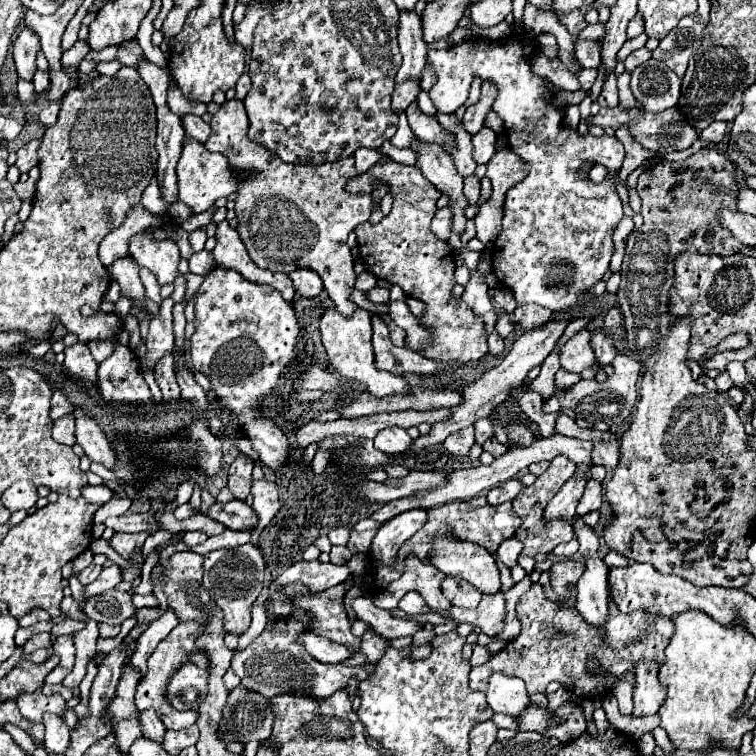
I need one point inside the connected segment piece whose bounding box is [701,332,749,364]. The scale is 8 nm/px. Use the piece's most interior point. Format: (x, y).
(739, 340)

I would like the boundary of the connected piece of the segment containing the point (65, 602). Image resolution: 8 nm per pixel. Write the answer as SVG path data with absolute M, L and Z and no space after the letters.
M69 596L69 598L63 598L63 600L61 600L61 604L59 604L59 608L61 608L61 614L65 614L67 618L87 622L87 616L85 616L83 608L81 608L81 606L71 598L71 596Z

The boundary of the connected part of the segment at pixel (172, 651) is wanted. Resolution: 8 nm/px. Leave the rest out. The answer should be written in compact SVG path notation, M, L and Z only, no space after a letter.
M181 622L181 624L177 624L173 628L173 634L169 634L169 638L159 642L155 654L149 658L149 670L147 670L145 678L139 680L139 686L137 686L137 694L135 694L137 710L155 708L157 716L163 720L165 728L169 728L169 730L183 730L183 728L195 724L197 718L199 718L199 714L195 710L187 710L187 712L173 710L173 706L169 706L169 702L165 700L165 686L167 686L169 676L173 676L173 670L177 670L189 658L191 652L197 652L197 638L199 638L201 630L203 630L203 626L197 624L197 622Z

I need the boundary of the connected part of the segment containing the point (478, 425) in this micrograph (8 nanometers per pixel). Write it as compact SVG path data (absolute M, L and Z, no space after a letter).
M479 418L473 426L475 426L475 440L477 440L477 444L483 444L485 440L493 438L493 434L495 434L491 418Z

